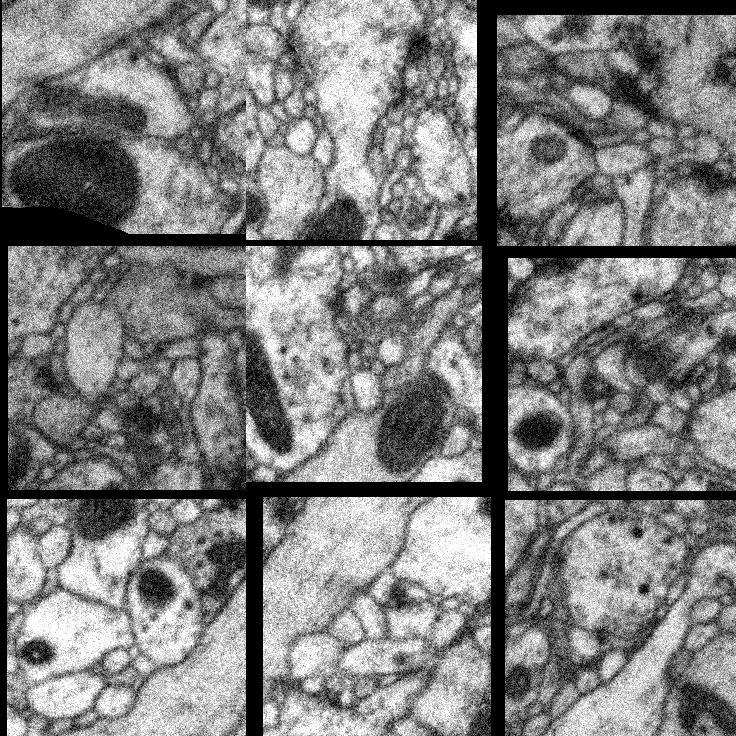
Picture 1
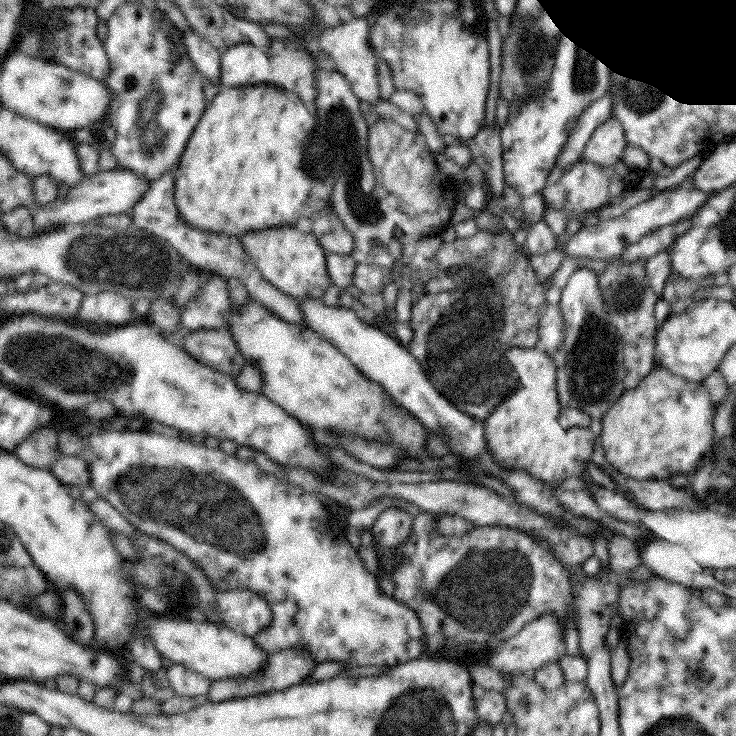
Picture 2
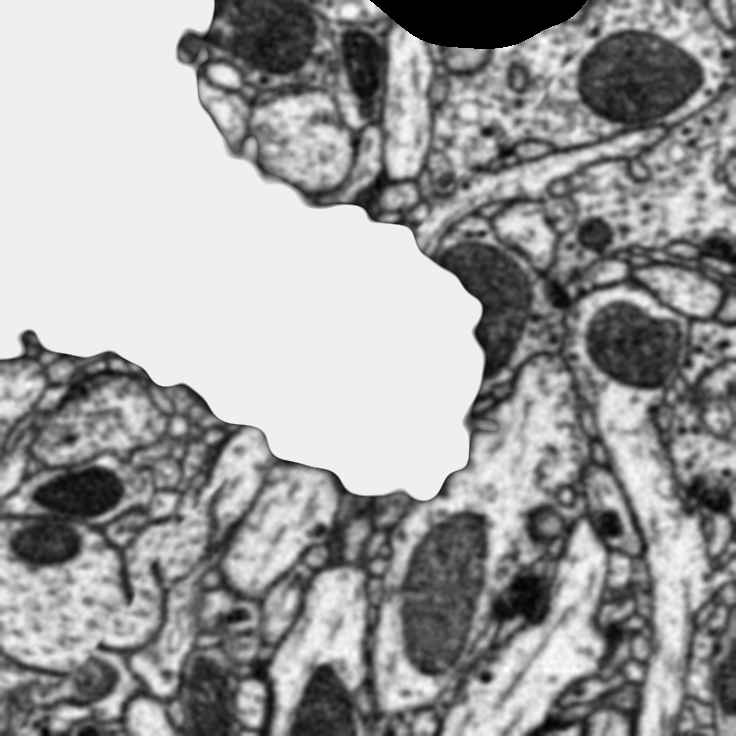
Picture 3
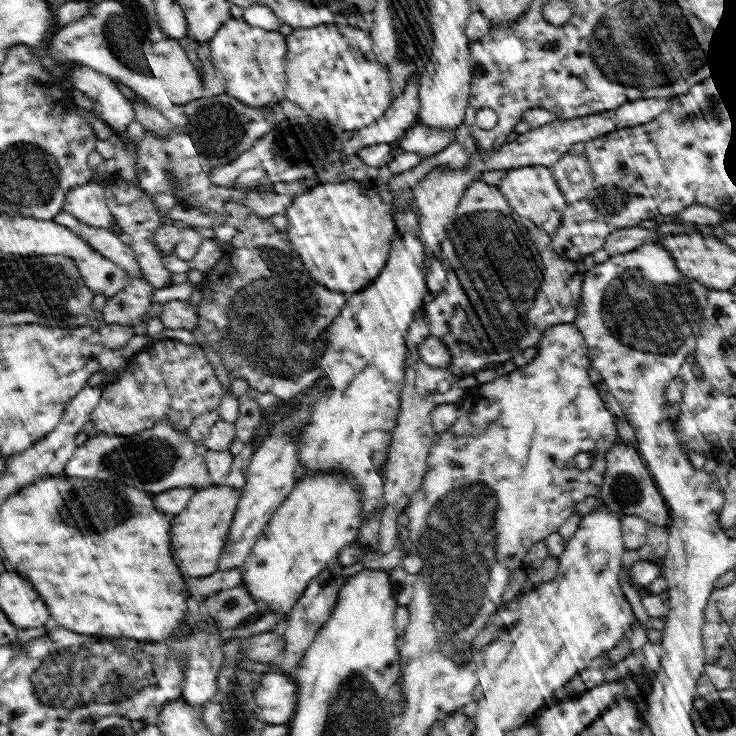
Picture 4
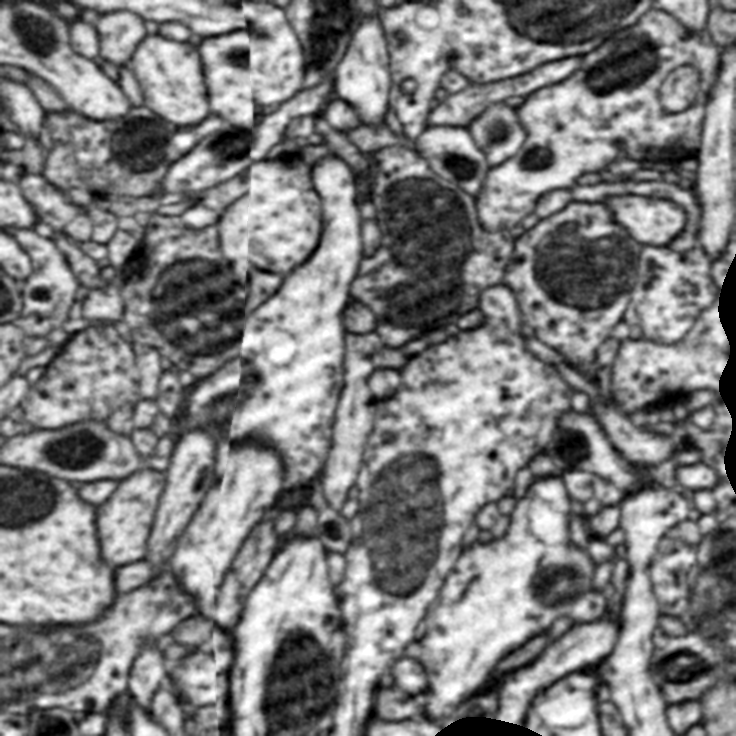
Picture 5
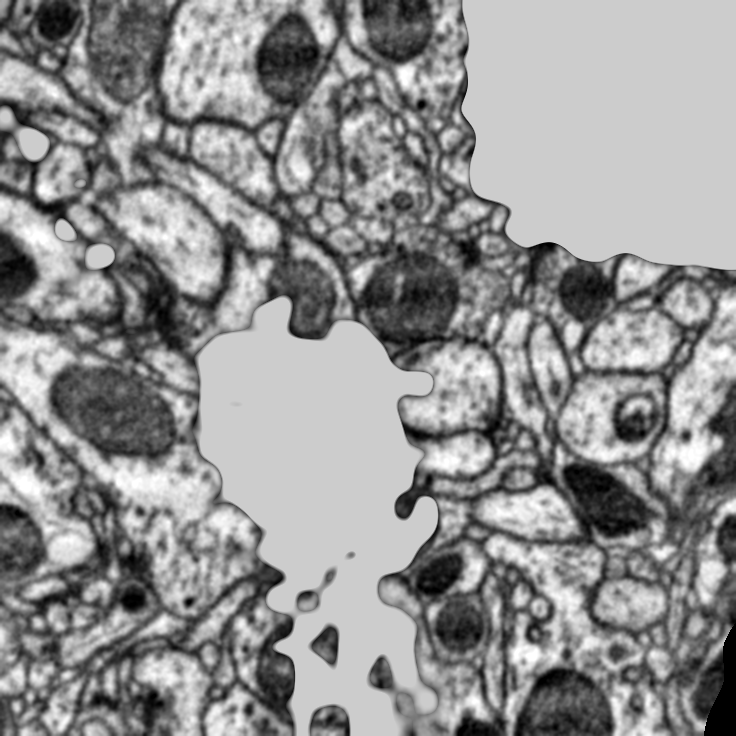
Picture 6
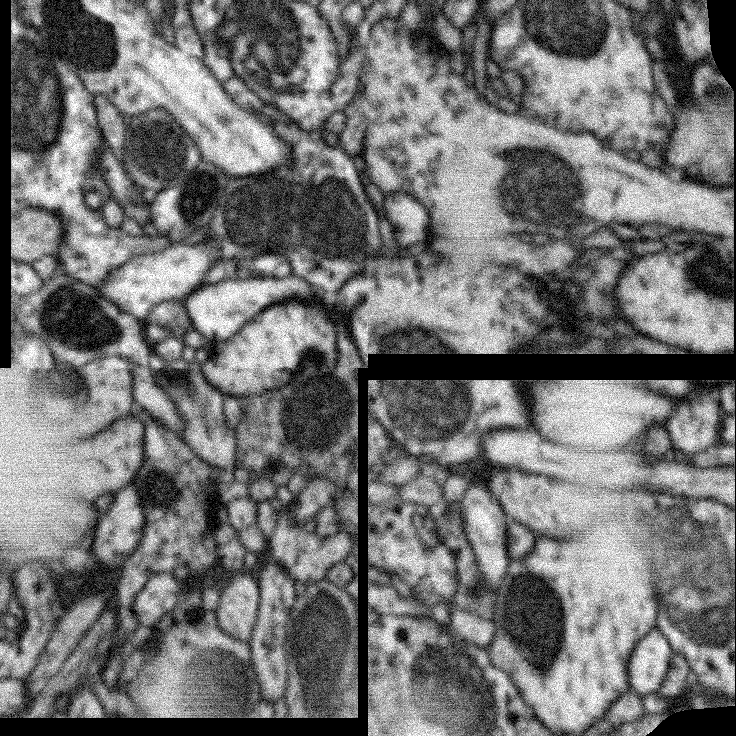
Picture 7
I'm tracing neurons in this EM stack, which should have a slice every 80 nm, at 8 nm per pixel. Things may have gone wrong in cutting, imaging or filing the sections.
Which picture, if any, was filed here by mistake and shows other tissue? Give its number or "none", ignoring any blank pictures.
1

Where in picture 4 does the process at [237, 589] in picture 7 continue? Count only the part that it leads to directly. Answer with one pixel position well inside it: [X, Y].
[87, 203]

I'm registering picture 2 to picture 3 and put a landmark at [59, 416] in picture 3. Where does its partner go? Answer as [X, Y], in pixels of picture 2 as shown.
[415, 149]

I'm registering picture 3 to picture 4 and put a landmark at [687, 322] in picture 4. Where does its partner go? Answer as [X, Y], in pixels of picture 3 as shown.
[672, 359]

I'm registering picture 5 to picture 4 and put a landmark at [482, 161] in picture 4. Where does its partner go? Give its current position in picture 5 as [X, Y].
[405, 125]

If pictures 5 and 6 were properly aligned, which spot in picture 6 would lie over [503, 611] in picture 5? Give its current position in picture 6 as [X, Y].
[2, 481]

